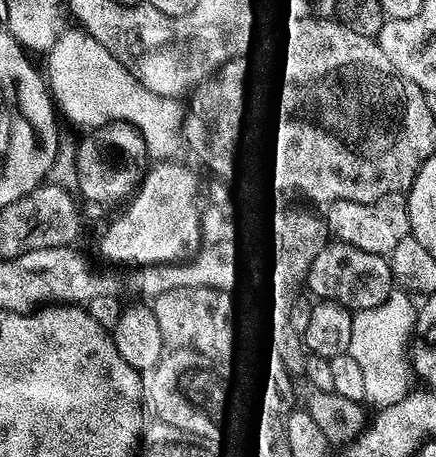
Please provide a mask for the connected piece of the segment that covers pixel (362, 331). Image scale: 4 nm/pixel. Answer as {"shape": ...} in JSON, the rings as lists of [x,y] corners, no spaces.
{"shape":[[[396,290],[386,302],[374,308],[359,309],[352,318],[347,355],[361,367],[366,397],[376,403],[377,409],[398,402],[404,396],[402,388],[410,388],[410,368],[402,368],[402,364],[410,364],[410,341],[418,315],[417,305],[412,305],[412,300],[409,293]]]}

